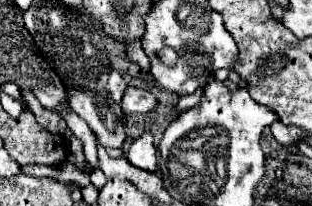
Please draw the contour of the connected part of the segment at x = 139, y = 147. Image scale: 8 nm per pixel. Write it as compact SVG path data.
M145 131L139 139L133 141L133 145L129 147L129 155L127 159L145 171L157 171L157 149L153 145L153 135L151 131Z

